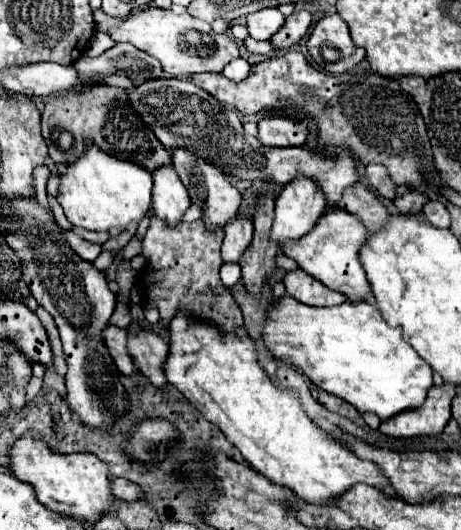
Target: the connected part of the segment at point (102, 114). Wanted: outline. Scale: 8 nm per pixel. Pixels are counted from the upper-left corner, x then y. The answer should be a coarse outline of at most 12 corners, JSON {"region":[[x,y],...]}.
{"region":[[86,83],[48,97],[54,163],[90,143],[148,171],[172,163],[126,89]]}

